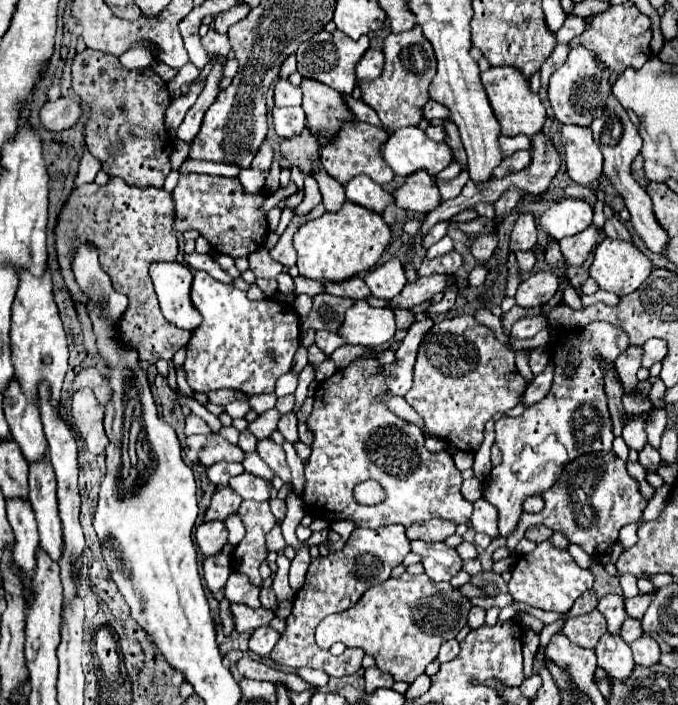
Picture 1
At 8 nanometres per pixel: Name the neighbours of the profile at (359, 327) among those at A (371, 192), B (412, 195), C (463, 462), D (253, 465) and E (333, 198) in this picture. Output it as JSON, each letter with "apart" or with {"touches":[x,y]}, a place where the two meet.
{"A":"apart","B":"apart","C":"apart","D":"apart","E":"apart"}

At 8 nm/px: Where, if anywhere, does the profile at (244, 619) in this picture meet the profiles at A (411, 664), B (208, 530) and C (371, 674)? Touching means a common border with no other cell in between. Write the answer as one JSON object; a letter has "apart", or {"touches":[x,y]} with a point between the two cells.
{"A":"apart","B":"apart","C":"apart"}

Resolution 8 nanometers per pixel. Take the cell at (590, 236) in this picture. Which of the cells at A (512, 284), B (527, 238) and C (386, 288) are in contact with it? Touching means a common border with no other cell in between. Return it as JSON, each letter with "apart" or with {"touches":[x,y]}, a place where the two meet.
{"A":"apart","B":"apart","C":"apart"}

